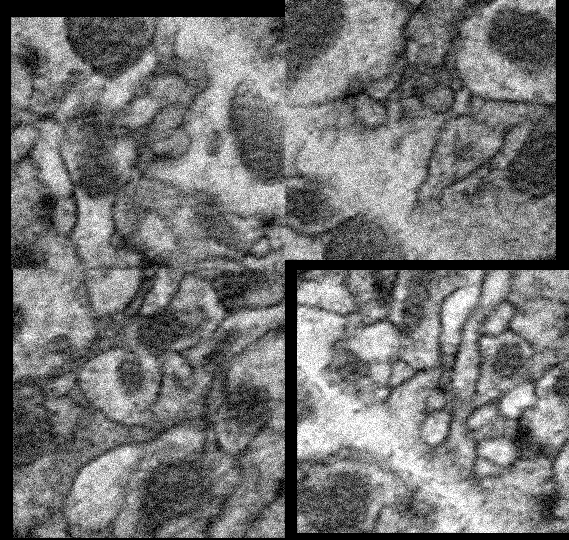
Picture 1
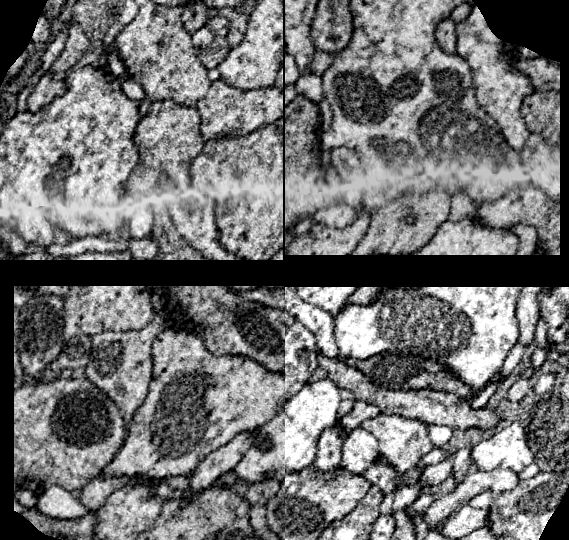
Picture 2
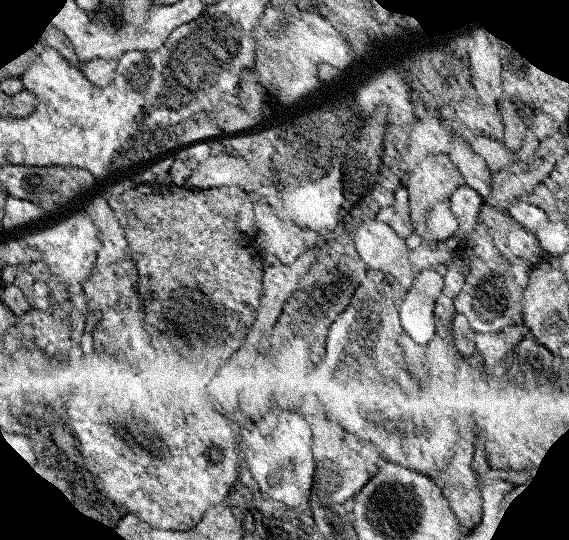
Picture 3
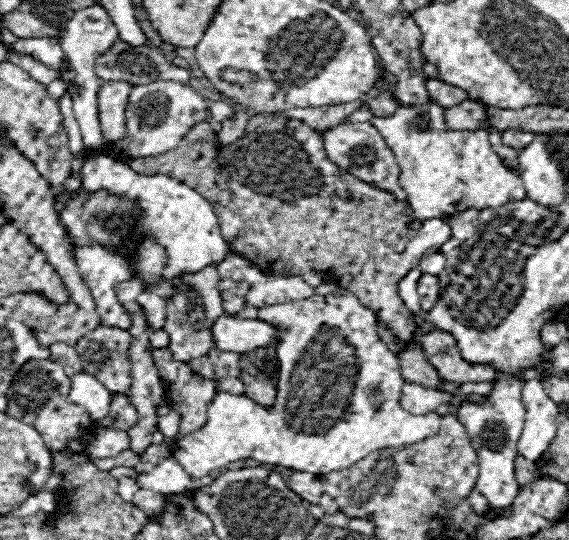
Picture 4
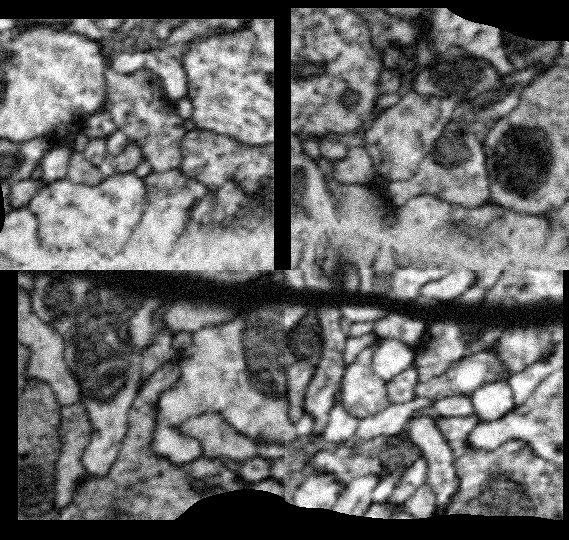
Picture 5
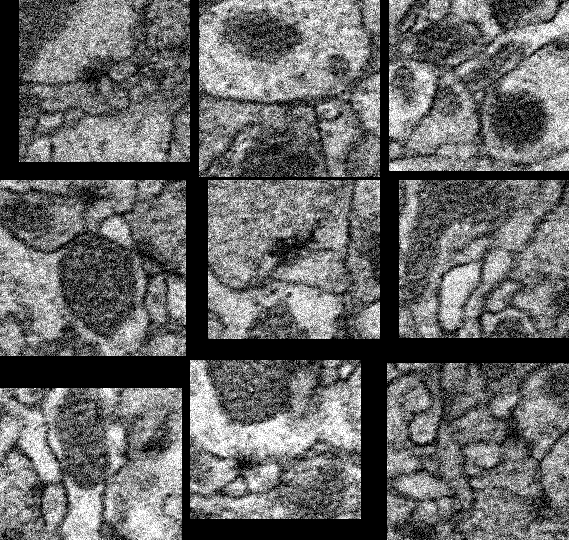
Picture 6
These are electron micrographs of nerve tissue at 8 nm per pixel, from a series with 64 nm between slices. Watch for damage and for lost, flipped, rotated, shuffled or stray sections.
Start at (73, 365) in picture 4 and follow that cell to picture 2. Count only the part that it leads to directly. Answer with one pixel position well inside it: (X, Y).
(211, 537)

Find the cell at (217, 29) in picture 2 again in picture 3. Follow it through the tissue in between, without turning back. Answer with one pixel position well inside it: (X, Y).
(24, 280)

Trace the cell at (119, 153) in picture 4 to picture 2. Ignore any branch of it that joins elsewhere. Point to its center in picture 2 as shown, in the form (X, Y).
(113, 303)

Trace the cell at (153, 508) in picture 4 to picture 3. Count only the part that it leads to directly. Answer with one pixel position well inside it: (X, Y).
(515, 132)

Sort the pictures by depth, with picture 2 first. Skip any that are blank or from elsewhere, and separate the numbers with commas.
2, 5, 3, 6, 1, 4

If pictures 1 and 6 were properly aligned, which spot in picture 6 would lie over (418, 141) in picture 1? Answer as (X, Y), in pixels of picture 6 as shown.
(159, 124)

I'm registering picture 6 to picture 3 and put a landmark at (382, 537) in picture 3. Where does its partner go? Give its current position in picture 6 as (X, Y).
(523, 90)

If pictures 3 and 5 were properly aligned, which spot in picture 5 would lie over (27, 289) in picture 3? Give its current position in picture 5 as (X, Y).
(104, 141)

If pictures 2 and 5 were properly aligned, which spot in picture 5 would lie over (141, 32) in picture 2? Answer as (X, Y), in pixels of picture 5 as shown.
(135, 84)

